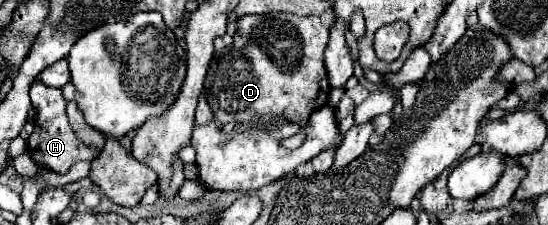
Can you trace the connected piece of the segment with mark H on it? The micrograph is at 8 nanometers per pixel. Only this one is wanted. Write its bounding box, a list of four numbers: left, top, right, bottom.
[28,80,98,174]

